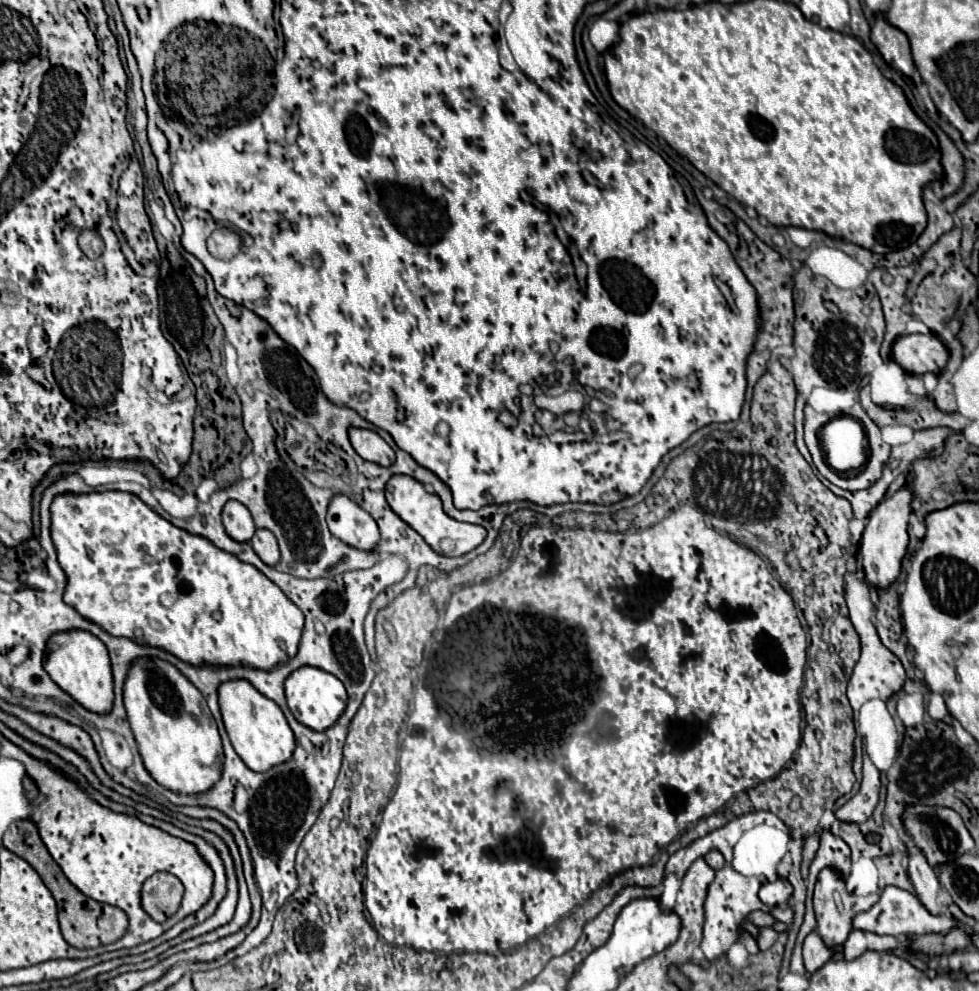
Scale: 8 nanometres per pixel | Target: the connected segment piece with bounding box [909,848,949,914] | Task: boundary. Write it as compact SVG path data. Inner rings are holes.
M913 848L909 854L909 878L913 882L919 902L931 914L949 914L947 904L937 904L937 896L941 894L941 884L935 876L935 870L927 864L919 848Z

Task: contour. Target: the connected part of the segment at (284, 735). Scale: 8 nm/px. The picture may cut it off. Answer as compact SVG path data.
M227 680L219 684L217 696L219 696L223 724L231 738L231 744L235 752L241 756L241 760L247 766L251 766L251 770L269 770L271 766L291 758L295 750L295 736L281 708L273 700L263 696L247 680Z

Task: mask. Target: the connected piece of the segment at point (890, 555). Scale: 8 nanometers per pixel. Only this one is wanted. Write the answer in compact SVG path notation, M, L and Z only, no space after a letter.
M901 486L891 496L885 496L869 514L869 522L863 530L859 550L861 550L861 564L865 570L865 578L877 590L887 588L901 572L901 560L907 552L907 540L909 540L907 524L911 514L911 500L913 500L911 488Z

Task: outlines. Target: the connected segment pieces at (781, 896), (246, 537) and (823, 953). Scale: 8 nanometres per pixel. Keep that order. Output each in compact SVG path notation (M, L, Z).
M777 878L773 882L765 882L759 890L759 898L767 906L783 906L793 892L793 886L785 878Z
M229 500L221 512L223 526L227 534L237 542L249 542L251 534L255 534L255 522L251 512L237 500Z
M811 932L805 938L805 944L803 944L803 960L805 960L807 972L819 970L831 956L833 956L833 950L827 948L827 946L823 946L823 940L819 938L817 932Z

